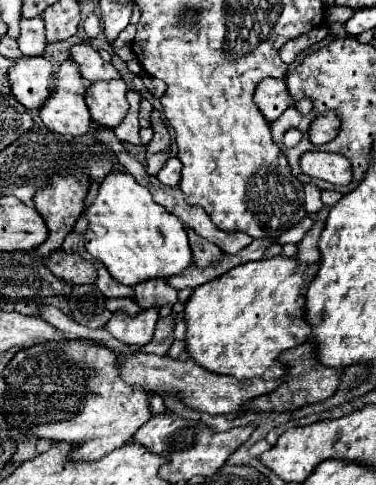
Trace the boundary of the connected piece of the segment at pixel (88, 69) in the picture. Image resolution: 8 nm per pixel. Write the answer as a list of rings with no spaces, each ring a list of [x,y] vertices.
[[[80,43],[80,45],[74,45],[70,49],[70,57],[80,63],[82,67],[82,77],[86,77],[90,83],[96,83],[96,81],[110,81],[110,79],[120,79],[120,71],[104,61],[96,49],[92,49],[90,45],[86,43]]]

